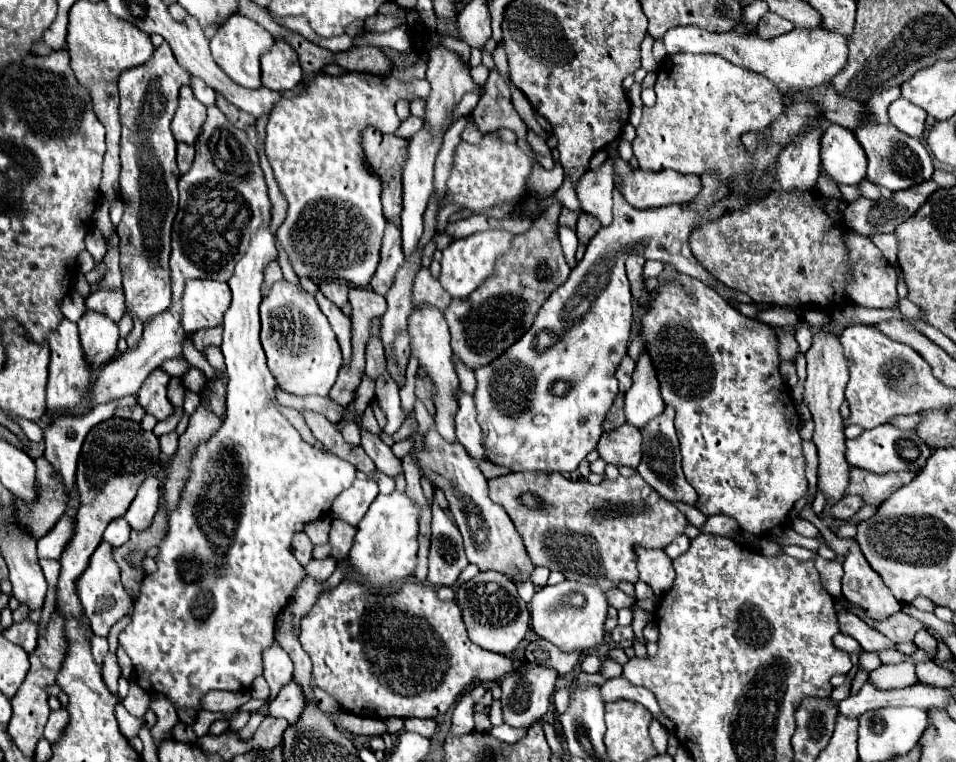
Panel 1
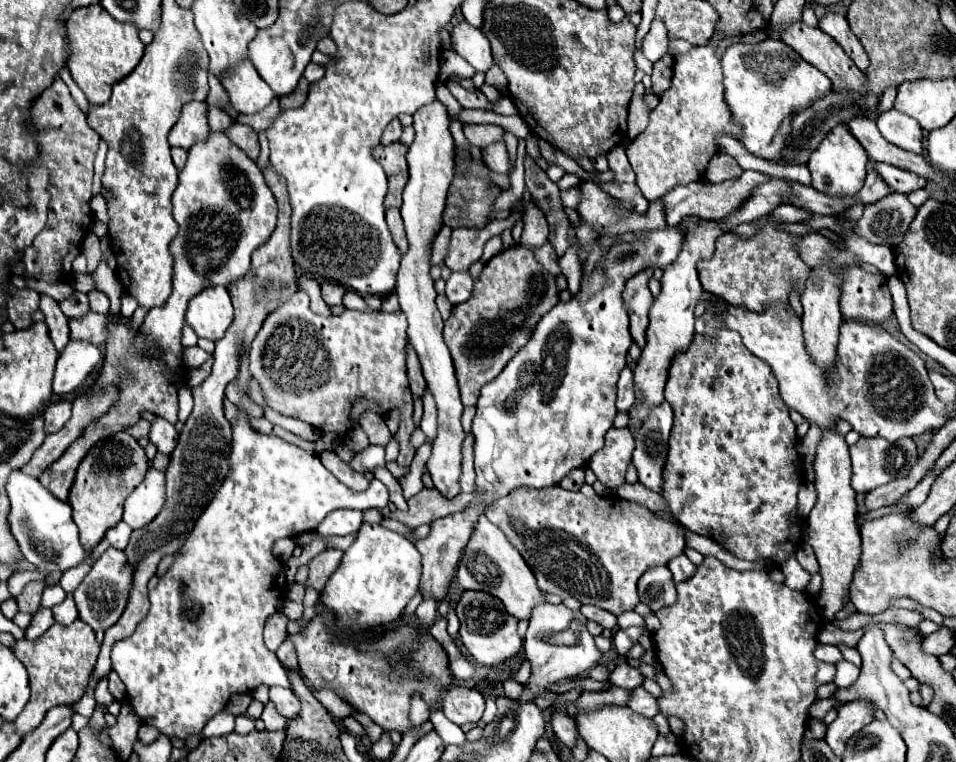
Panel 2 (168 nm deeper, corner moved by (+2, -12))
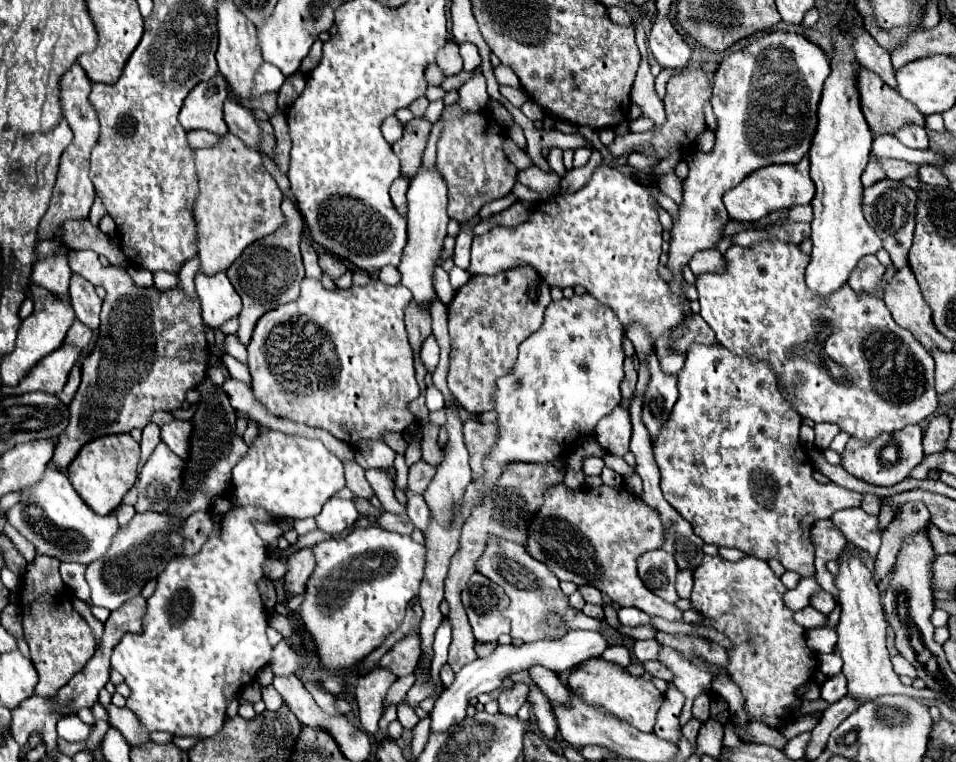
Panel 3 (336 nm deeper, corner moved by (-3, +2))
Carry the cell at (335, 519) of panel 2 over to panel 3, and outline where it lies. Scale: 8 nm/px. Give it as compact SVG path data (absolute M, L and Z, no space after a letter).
M329 498L323 506L323 510L315 516L315 522L317 522L317 530L333 536L333 534L341 534L345 528L353 526L357 518L359 518L359 514L351 500Z

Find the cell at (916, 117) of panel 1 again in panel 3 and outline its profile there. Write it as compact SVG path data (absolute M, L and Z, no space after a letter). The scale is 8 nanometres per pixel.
M905 124L905 128L901 128L897 134L897 140L909 148L927 148L929 146L929 138L927 138L927 130L917 126L917 124Z

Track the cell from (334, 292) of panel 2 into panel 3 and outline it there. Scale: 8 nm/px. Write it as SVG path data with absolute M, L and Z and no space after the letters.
M321 252L321 254L319 254L319 266L321 266L321 270L323 270L327 276L331 276L331 278L339 278L339 276L343 276L343 274L347 272L345 262L339 260L339 258L333 256L333 254L327 254L327 252Z

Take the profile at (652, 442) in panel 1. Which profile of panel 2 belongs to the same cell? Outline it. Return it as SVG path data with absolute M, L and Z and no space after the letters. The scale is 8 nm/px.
M668 402L656 406L650 418L636 434L636 450L632 464L638 470L638 480L648 490L662 494L664 490L664 466L668 458L668 434L674 424L674 414Z

